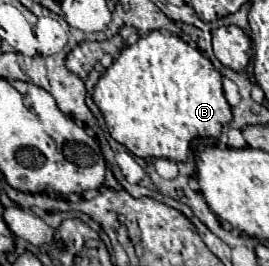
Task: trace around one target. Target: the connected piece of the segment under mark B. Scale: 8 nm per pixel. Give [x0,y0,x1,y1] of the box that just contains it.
[94,31,232,163]

